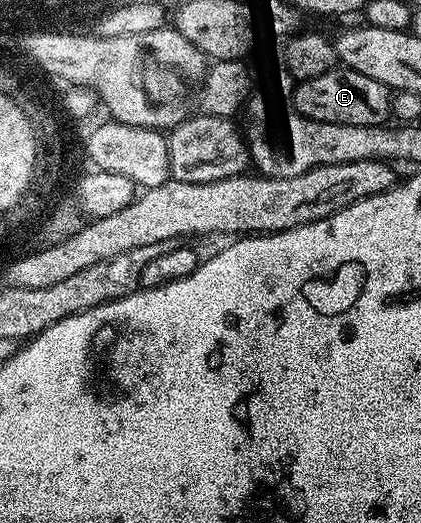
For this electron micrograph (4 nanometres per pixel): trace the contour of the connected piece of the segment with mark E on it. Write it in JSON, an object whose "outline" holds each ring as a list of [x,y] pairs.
{"outline":[[[336,67],[308,80],[300,80],[291,96],[294,110],[309,119],[329,124],[363,125],[374,127],[384,124],[392,112],[391,89],[374,78],[346,67]]]}

